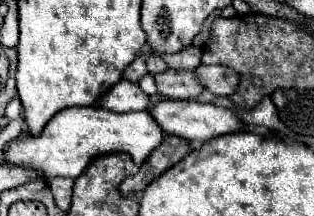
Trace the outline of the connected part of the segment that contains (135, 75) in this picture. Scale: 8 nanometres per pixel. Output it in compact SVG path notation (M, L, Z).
M139 54L123 72L123 78L125 80L131 80L131 82L137 82L141 80L143 76L147 74L147 64L145 64L145 54Z

